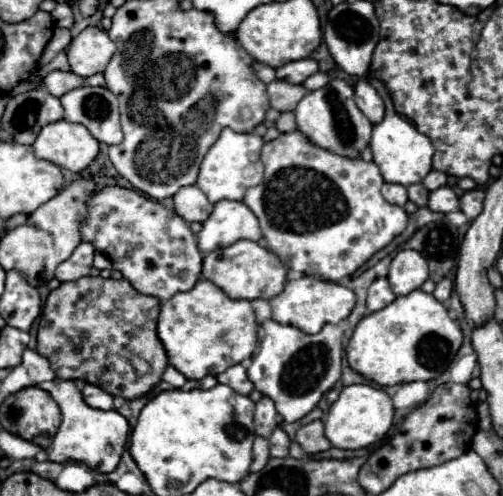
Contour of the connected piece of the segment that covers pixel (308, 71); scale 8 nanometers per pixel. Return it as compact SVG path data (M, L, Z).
M301 59L301 61L291 61L283 67L277 69L277 79L289 81L289 83L303 83L307 77L311 77L319 69L315 59Z

